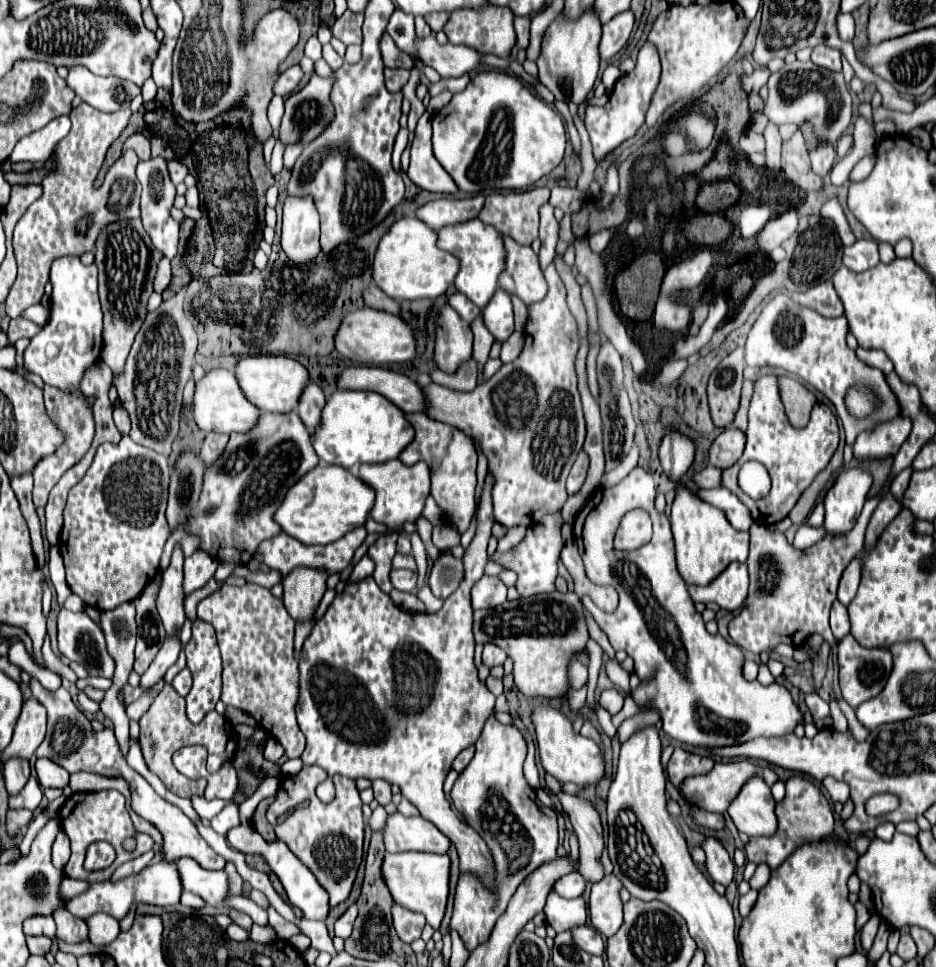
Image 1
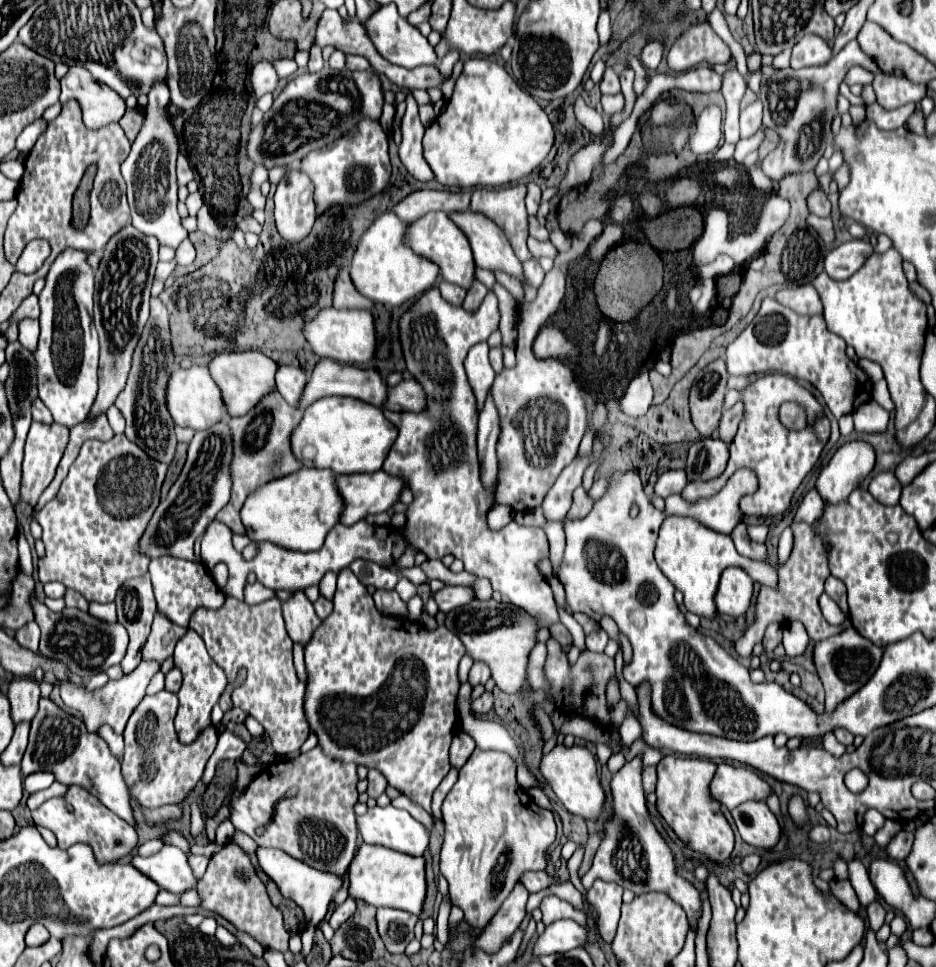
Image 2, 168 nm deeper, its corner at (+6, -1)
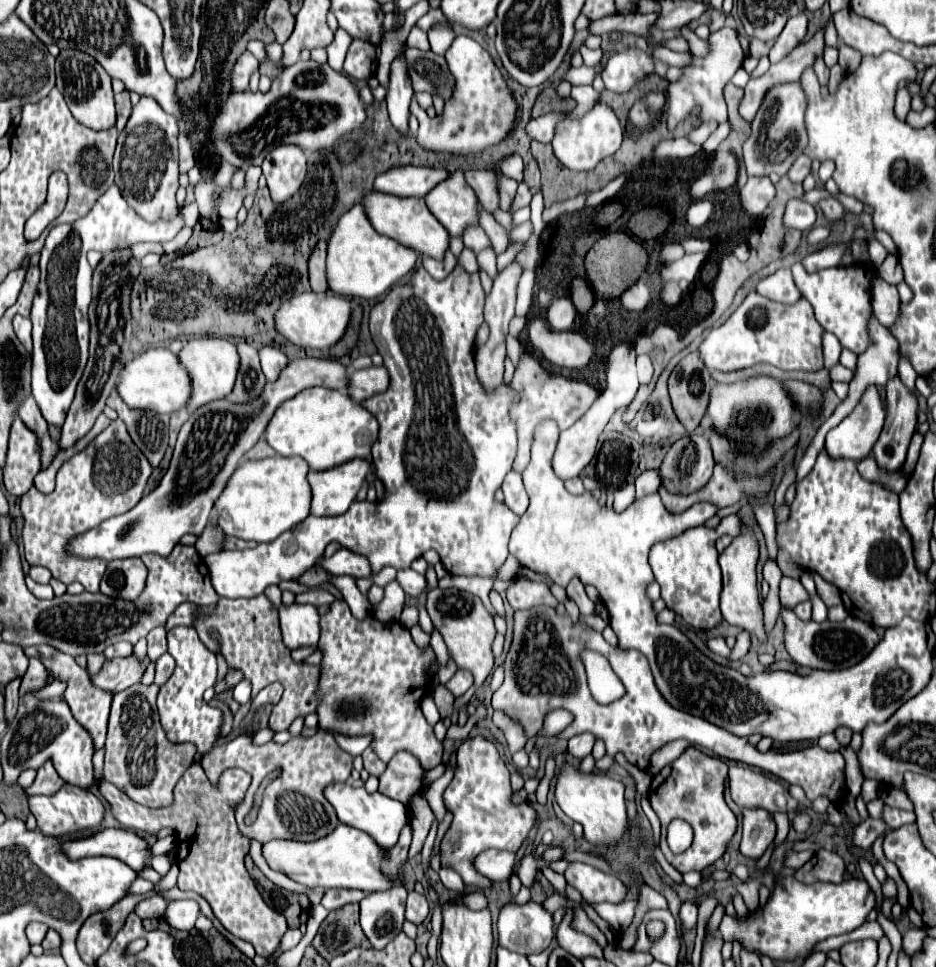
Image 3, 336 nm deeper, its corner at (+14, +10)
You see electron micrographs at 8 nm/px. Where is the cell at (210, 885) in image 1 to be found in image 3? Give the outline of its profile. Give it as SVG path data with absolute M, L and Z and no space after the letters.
M102 829L90 837L62 843L62 853L68 859L82 859L92 855L108 855L124 861L134 871L148 865L148 843L128 829Z

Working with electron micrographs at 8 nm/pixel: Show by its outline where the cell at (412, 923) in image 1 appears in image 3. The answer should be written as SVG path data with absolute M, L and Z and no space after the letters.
M402 885L368 893L360 901L360 927L374 949L386 947L402 931L404 905L406 889Z

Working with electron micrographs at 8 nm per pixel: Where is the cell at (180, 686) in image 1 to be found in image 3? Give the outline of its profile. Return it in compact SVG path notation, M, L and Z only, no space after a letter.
M164 653L162 657L156 659L154 665L156 665L156 679L154 679L154 683L156 685L164 685L168 681L168 677L172 675L172 671L174 671L174 659L168 653Z

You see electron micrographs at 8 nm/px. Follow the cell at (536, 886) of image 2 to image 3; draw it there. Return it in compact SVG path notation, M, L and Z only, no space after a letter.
M486 849L484 853L478 853L472 859L472 865L476 865L476 871L488 877L490 881L508 881L510 875L514 873L516 855L508 851Z

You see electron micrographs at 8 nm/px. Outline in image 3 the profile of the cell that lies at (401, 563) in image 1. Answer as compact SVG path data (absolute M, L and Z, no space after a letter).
M392 581L388 585L388 589L384 589L384 599L378 603L378 607L374 607L374 617L384 623L400 621L402 607L404 607L404 593L402 593L400 585L396 581Z

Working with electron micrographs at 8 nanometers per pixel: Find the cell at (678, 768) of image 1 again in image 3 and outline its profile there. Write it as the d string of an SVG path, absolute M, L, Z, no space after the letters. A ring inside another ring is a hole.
M690 747L686 753L682 753L674 763L666 765L654 779L648 791L650 805L660 817L662 823L662 839L660 847L664 857L680 871L704 871L706 867L714 865L726 851L730 839L736 833L736 815L728 807L724 799L724 787L726 787L726 777L728 777L728 765L714 755L708 755L696 747ZM672 819L684 819L690 823L694 829L694 843L688 851L674 855L666 843L666 827Z

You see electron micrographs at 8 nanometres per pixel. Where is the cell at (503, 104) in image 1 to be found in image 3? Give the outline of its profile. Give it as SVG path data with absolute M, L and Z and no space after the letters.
M464 35L452 41L444 57L452 75L456 77L456 87L452 97L444 105L444 113L434 119L430 119L415 97L412 97L410 113L420 121L420 129L416 133L418 143L426 149L444 153L474 153L500 143L514 127L514 113L518 103L514 101L492 57L474 39Z

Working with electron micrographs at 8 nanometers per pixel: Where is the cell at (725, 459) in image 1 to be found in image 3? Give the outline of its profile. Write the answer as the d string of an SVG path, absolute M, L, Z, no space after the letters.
M684 435L666 453L662 465L658 467L662 485L666 491L676 495L688 495L700 491L714 469L712 449L704 435Z

